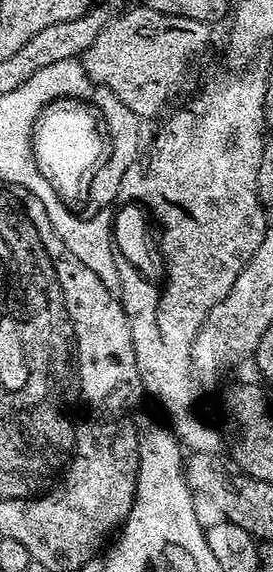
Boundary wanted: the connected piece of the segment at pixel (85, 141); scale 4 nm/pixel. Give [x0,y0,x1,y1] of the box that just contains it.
[31,95,105,168]

